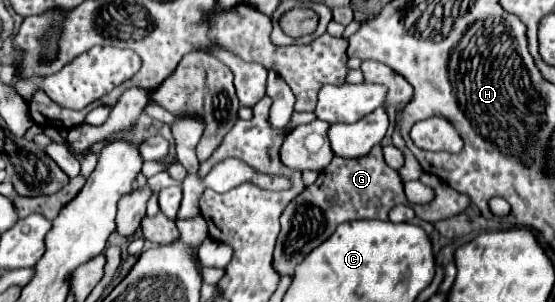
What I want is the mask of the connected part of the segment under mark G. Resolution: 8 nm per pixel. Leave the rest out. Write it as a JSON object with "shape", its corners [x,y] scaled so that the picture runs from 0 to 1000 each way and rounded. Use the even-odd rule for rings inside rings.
{"shape":[[[677,480],[663,513],[645,526],[602,520],[587,553],[587,573],[562,613],[555,613],[508,705],[505,778],[494,825],[494,891],[505,911],[530,911],[530,884],[569,811],[587,798],[602,758],[620,732],[641,725],[685,725],[699,732],[699,705],[714,679],[739,679],[724,632],[717,566],[699,553],[688,513],[688,480]]]}

